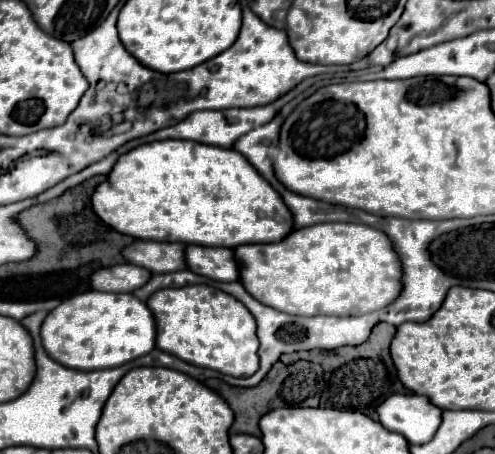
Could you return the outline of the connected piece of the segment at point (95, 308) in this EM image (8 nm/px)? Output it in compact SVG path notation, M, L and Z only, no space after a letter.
M87 290L63 300L51 310L41 326L41 340L47 354L67 368L101 370L123 366L155 348L155 318L145 302L133 294Z

